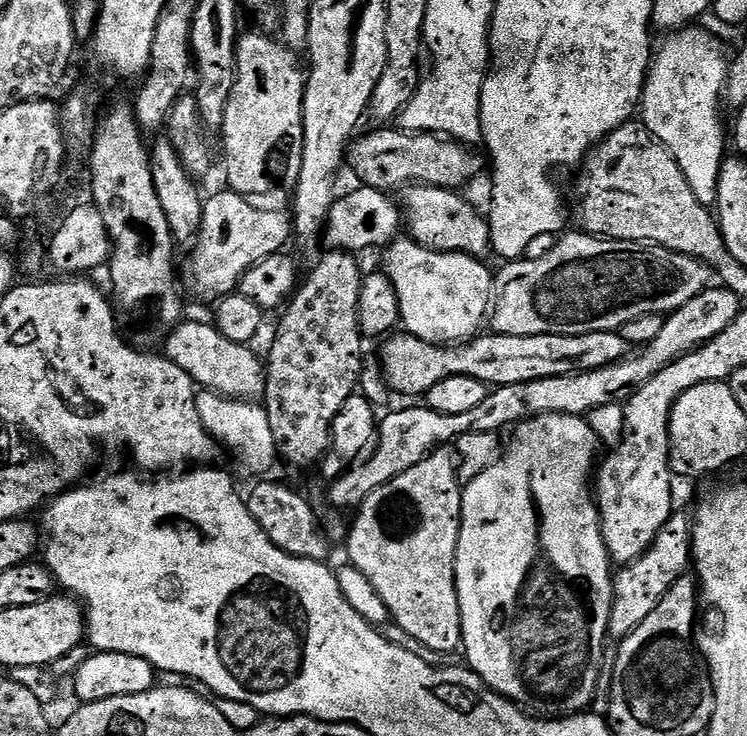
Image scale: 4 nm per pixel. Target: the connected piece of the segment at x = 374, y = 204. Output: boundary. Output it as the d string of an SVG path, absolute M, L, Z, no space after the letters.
M356 186L353 192L341 195L335 202L324 226L322 241L324 248L361 254L367 248L387 249L393 240L401 235L400 227L406 224L399 203L392 201L389 193L381 192L378 188Z

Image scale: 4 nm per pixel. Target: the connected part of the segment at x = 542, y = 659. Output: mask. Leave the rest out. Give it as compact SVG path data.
M542 414L541 416L534 416L531 420L525 420L515 425L514 433L515 432L516 437L513 438L512 445L510 445L509 448L507 445L506 451L501 455L500 460L494 462L494 466L490 466L482 474L478 474L478 478L467 481L462 488L464 497L462 498L462 514L460 515L460 537L458 538L458 546L456 547L456 589L458 590L460 617L462 618L462 634L464 635L462 652L468 655L468 660L466 660L467 667L479 674L487 684L491 685L496 692L505 696L507 700L512 700L514 703L521 706L530 706L533 713L543 713L543 715L548 718L564 718L569 714L584 714L591 709L588 707L591 706L592 699L595 698L596 691L600 688L600 675L604 672L604 647L610 644L608 623L612 617L612 597L614 595L614 564L612 560L609 559L604 535L600 529L600 510L594 499L593 489L590 487L590 477L593 475L594 465L598 460L596 451L602 447L602 441L600 435L588 425L585 417L571 416L570 414Z

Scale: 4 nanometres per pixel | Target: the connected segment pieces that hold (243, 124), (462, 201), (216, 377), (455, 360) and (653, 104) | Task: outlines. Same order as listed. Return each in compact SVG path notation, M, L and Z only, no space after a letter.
M248 32L245 36L243 33L236 42L236 81L224 107L222 131L224 131L224 164L228 167L227 187L245 198L264 196L271 190L272 176L268 173L268 163L271 162L276 148L282 147L283 144L292 144L284 152L285 178L290 182L296 182L302 170L306 72L305 69L300 69L299 58L292 53L295 51L287 43L277 40L271 40L260 32Z
M409 184L403 189L402 195L404 195L404 200L402 199L403 211L410 217L411 224L413 222L412 232L410 232L411 239L417 240L424 248L439 252L461 252L477 258L487 257L487 252L493 251L492 229L485 213L483 216L466 197L460 196L464 194L451 188L439 188L429 184Z
M186 320L178 324L169 336L165 353L176 365L182 366L199 387L235 399L258 400L267 393L265 363L247 345L226 338L213 323Z
M591 332L577 336L481 334L455 346L432 344L418 336L403 335L393 335L387 341L389 344L384 348L384 372L388 375L393 390L404 396L423 397L434 386L438 386L438 382L455 376L478 378L489 386L534 382L538 378L570 376L578 372L598 370L608 364L617 364L629 355L629 341L620 332Z
M689 26L687 28L681 28L671 33L671 35L669 35L667 39L665 39L668 41L666 41L665 44L661 46L661 48L659 45L658 51L655 53L654 59L649 67L648 78L647 80L644 81L644 94L638 105L638 108L641 113L644 111L644 116L642 116L642 122L644 123L644 125L647 128L649 128L649 130L651 130L651 132L653 132L653 134L655 134L655 136L658 137L659 140L661 140L661 142L663 142L663 144L666 147L668 147L668 149L670 150L670 154L674 154L674 158L678 162L678 166L682 166L682 174L686 174L686 182L690 182L690 190L694 190L694 198L698 198L698 202L702 202L703 204L712 206L712 205L715 205L716 199L718 198L718 182L720 181L720 170L721 168L724 167L724 162L726 159L726 153L724 153L724 120L722 117L720 117L720 100L722 104L722 97L725 95L726 85L728 83L728 70L730 67L730 56L727 56L727 54L724 53L724 44L722 41L719 40L718 37L715 36L714 33L707 32L707 30L704 28L696 28L696 27L700 27L700 26Z

